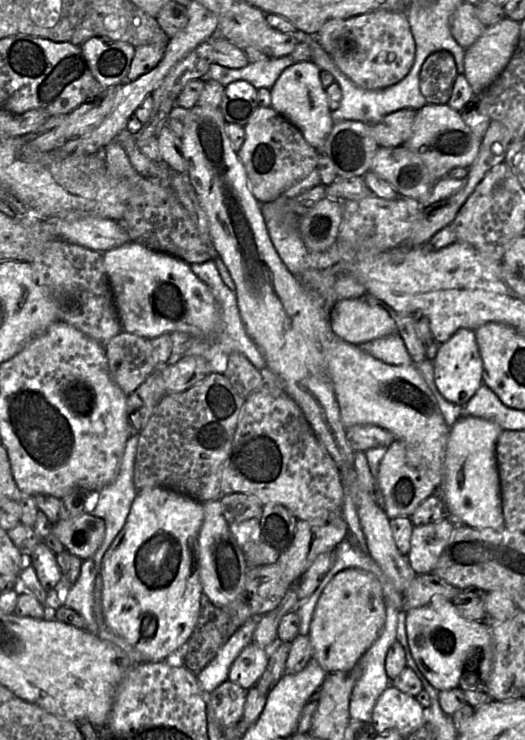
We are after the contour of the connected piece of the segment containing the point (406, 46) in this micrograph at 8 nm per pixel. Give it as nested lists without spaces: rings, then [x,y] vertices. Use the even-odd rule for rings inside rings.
[[[376,10],[347,19],[331,19],[315,36],[343,74],[363,89],[396,85],[409,74],[415,61],[415,41],[407,14],[402,10]]]

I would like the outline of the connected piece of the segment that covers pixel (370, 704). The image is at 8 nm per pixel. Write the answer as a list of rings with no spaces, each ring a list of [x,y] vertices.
[[[385,597],[385,609],[386,619],[384,627],[369,650],[359,659],[356,666],[359,668],[359,677],[353,687],[350,697],[350,717],[351,719],[358,719],[367,723],[372,723],[372,714],[374,706],[384,692],[384,690],[391,684],[391,680],[387,676],[385,670],[385,661],[387,652],[393,642],[396,640],[397,624],[399,611],[393,606],[393,604]]]

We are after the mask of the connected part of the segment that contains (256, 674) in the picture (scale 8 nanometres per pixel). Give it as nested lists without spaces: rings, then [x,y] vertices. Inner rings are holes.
[[[249,643],[232,663],[228,679],[248,691],[262,677],[269,657],[266,649]]]

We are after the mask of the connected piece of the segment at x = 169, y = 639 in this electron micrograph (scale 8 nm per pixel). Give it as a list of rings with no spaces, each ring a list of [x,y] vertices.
[[[164,487],[137,492],[126,523],[102,560],[102,605],[107,626],[126,640],[142,661],[160,662],[185,645],[198,620],[202,599],[198,535],[204,520],[203,503]]]

